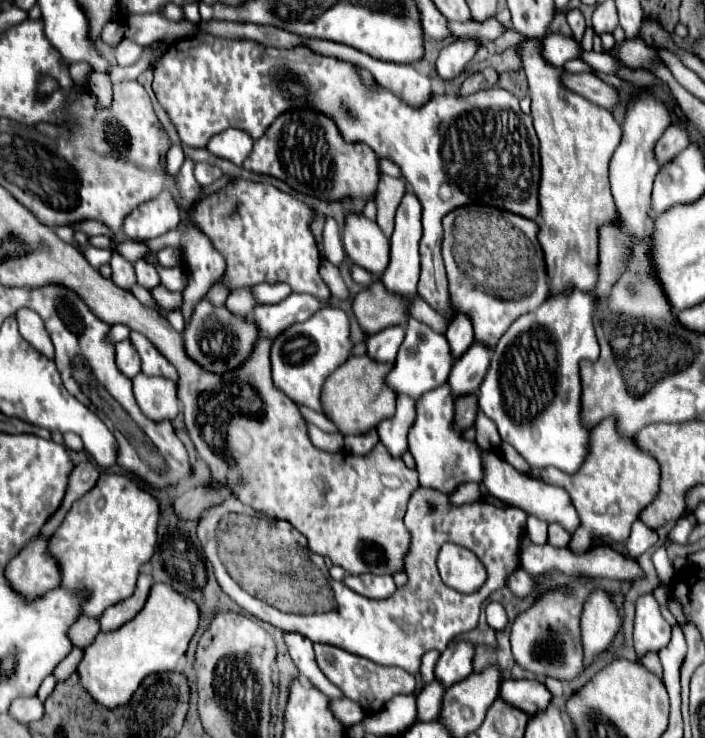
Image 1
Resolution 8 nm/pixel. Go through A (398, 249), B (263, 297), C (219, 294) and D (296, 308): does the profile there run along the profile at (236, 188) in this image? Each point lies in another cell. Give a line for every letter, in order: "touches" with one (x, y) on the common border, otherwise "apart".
A: apart
B: touches (274, 283)
C: touches (225, 284)
D: touches (311, 295)

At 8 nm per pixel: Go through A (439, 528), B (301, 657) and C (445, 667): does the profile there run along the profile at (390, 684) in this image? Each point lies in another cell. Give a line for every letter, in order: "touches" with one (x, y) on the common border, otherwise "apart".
A: touches (365, 657)
B: touches (323, 672)
C: apart

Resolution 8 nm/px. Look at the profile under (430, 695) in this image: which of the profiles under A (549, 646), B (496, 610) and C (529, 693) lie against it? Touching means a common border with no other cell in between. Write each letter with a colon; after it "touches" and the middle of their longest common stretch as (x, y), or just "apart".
A: apart
B: apart
C: apart

